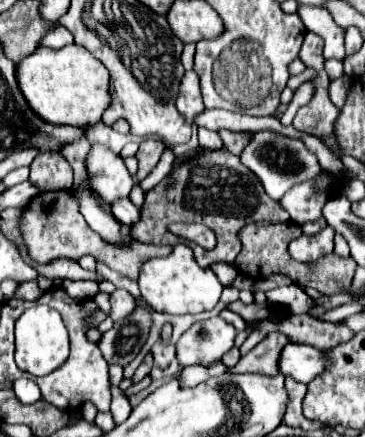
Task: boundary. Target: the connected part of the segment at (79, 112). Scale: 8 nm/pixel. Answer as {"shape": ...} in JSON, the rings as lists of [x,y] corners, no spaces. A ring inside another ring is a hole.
{"shape":[[[68,44],[60,50],[40,46],[16,66],[16,76],[32,110],[52,124],[96,124],[112,104],[108,68],[80,44]]]}

